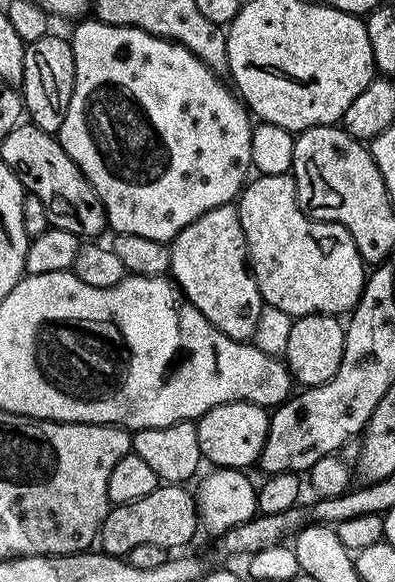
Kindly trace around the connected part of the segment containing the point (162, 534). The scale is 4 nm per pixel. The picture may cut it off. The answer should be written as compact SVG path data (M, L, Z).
M162 483L151 494L147 494L147 498L139 498L135 502L127 502L126 504L118 504L110 507L109 513L105 515L105 521L101 523L99 533L100 551L107 555L115 557L128 557L129 552L135 546L142 546L148 543L154 543L155 546L165 547L168 550L181 550L185 543L199 531L198 517L198 501L195 499L194 493L188 492L188 487L179 484Z

